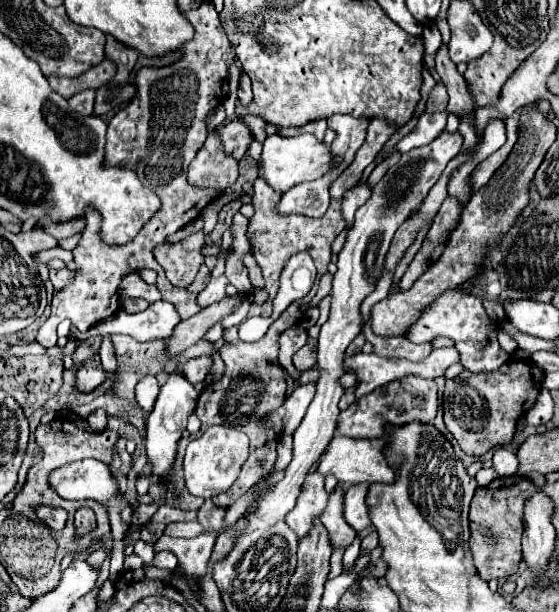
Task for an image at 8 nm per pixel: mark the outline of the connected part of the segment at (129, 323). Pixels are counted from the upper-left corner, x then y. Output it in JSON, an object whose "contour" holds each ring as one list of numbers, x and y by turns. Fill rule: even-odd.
{"contour":[[167,301,151,303,145,311,129,315,125,311,115,313,107,321,101,321,85,333,81,333,72,327,74,334,82,341,92,340,97,336,104,336,107,333,121,333,131,335,137,341,149,341,149,339,167,339,175,325,181,321,175,307]]}

